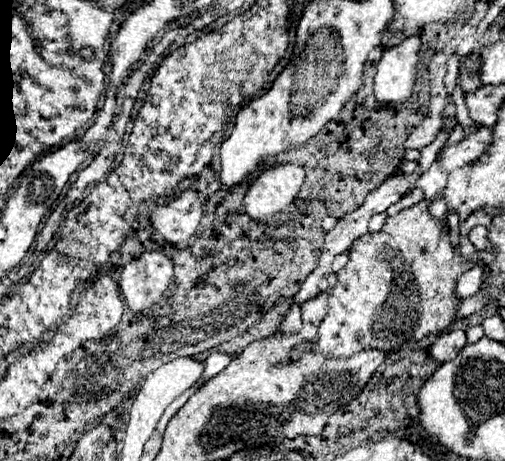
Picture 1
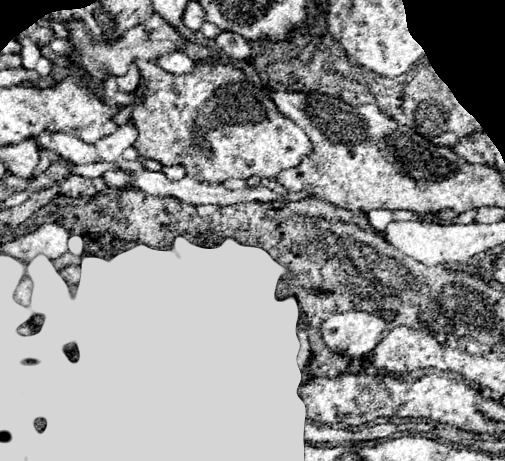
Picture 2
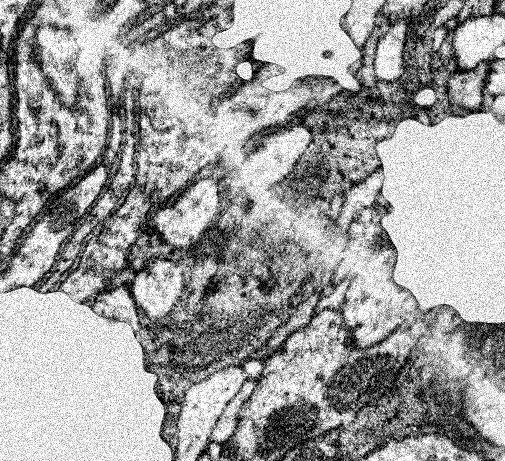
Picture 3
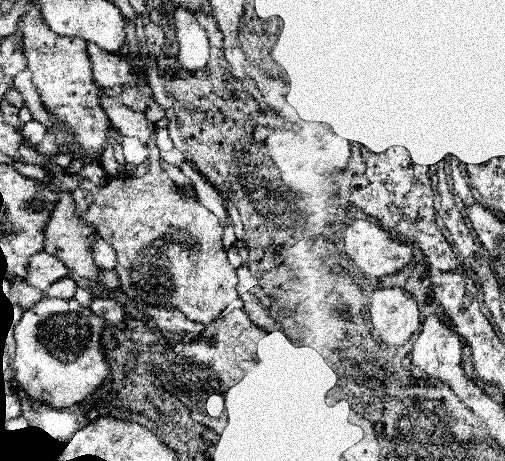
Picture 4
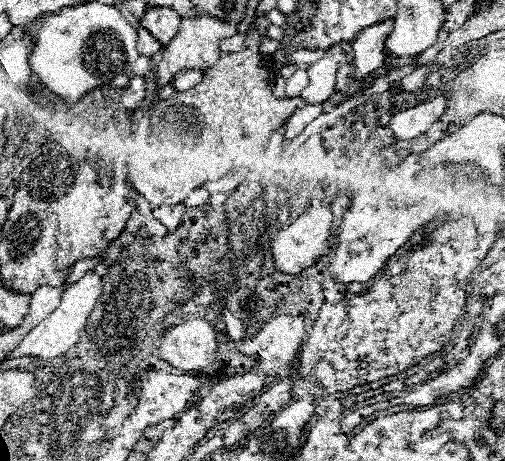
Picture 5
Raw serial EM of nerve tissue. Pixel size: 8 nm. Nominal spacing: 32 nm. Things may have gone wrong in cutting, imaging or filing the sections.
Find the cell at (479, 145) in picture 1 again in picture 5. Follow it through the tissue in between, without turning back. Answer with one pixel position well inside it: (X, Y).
(321, 72)

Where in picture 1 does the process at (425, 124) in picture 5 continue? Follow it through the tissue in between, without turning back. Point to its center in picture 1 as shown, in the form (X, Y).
(396, 72)

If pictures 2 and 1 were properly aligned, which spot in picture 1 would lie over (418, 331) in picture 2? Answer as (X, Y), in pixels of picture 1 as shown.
(105, 328)

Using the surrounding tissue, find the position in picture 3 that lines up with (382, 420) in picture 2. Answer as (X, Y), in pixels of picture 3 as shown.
(74, 265)

